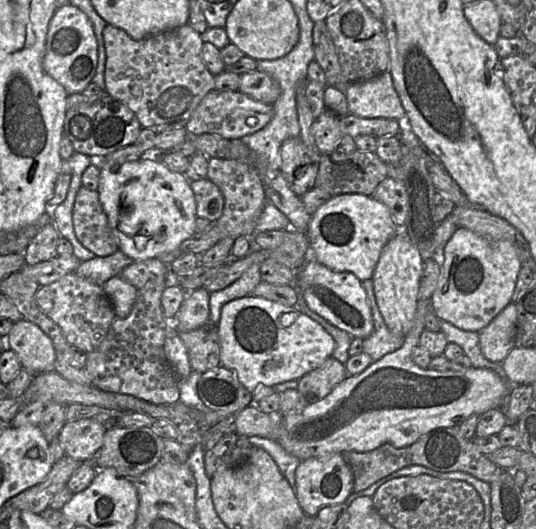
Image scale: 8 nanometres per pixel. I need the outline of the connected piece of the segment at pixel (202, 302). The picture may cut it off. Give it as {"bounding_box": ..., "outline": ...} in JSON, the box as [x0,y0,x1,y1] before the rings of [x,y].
{"bounding_box":[173,287,209,332],"outline":[[[204,287],[187,295],[173,322],[177,332],[191,331],[209,323],[209,296]]]}

